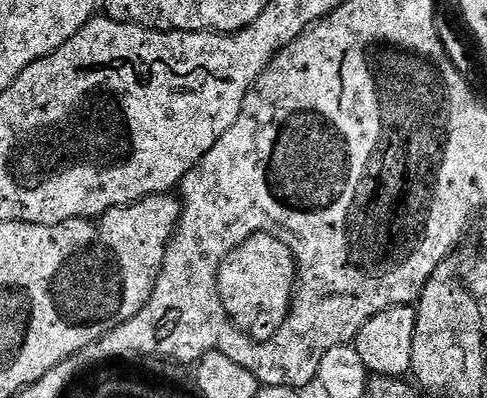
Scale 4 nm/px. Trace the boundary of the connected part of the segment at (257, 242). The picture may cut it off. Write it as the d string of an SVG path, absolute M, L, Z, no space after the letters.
M259 232L230 250L218 270L214 292L218 303L224 307L225 317L257 342L269 340L292 308L292 297L298 287L298 269L292 255L276 256L276 252L284 251L281 240Z

